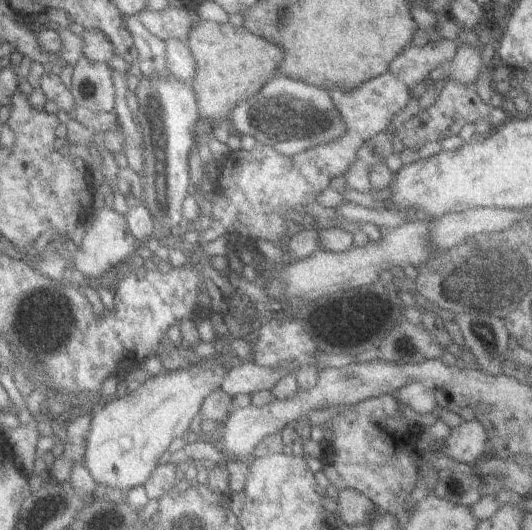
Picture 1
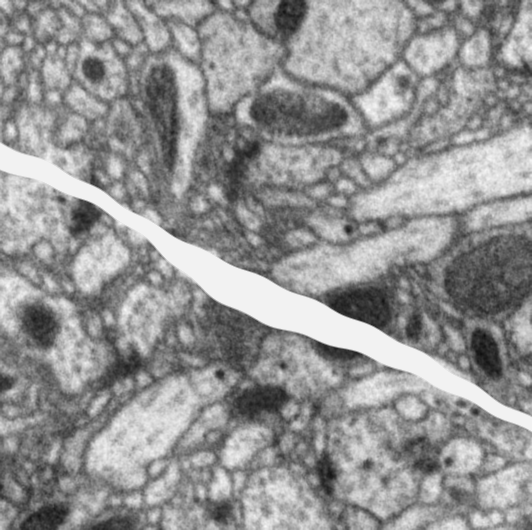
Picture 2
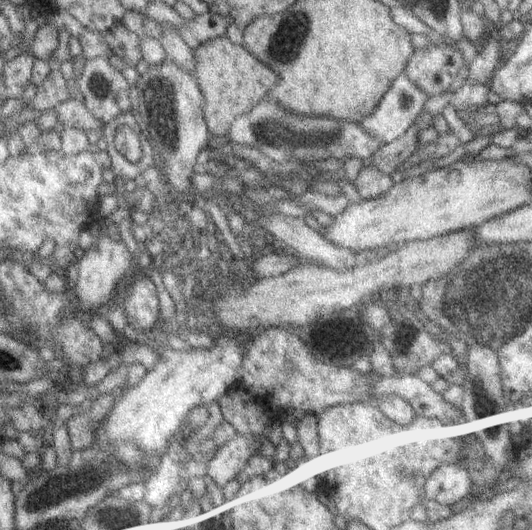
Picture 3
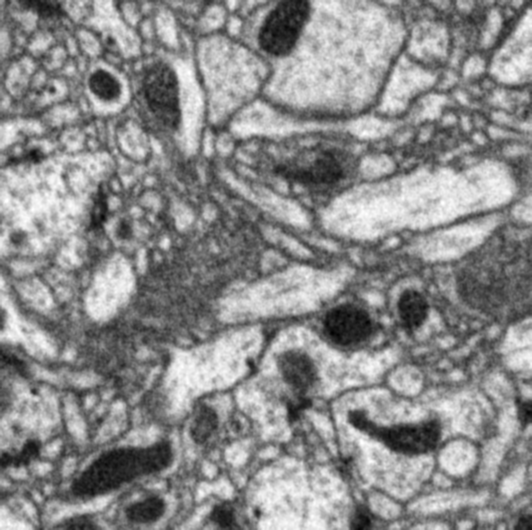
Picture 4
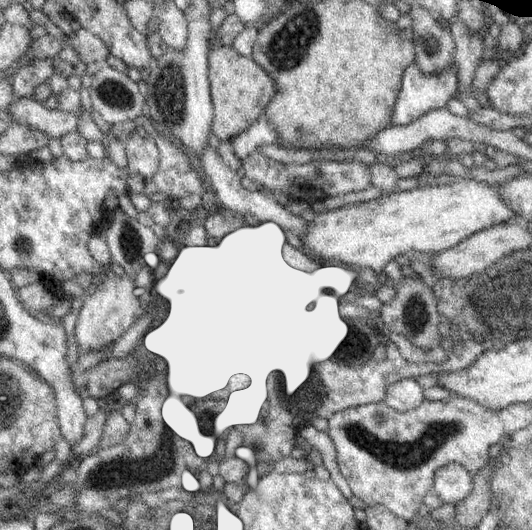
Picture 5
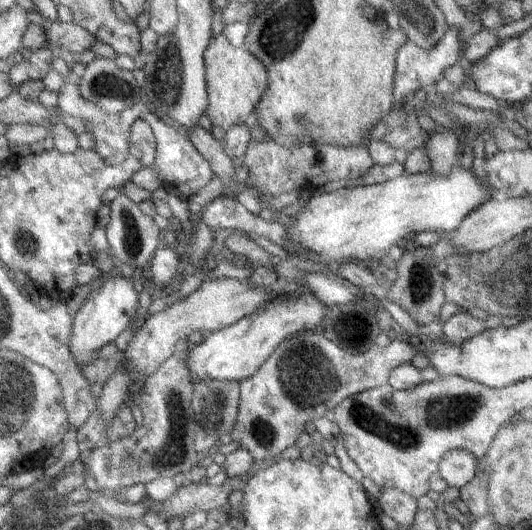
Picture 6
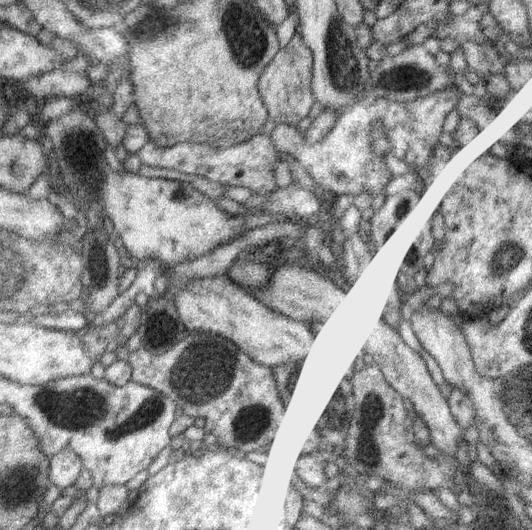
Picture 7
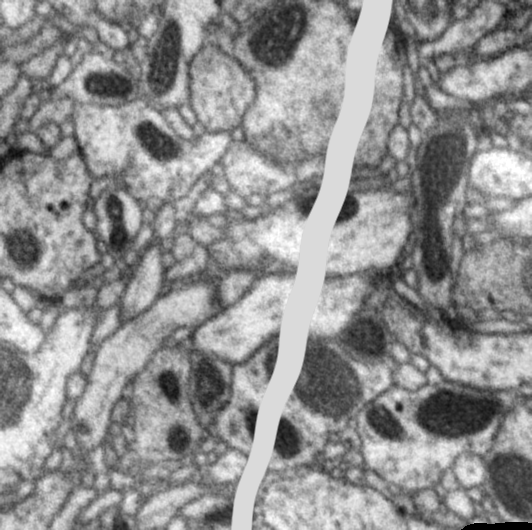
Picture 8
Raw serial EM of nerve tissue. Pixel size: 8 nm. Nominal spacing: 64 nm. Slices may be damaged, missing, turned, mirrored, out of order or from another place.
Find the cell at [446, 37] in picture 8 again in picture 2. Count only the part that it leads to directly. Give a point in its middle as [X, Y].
[390, 97]

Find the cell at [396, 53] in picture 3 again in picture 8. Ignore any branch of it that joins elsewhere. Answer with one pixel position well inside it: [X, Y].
[321, 81]

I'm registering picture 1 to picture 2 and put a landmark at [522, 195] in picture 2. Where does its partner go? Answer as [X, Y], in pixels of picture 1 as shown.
[518, 202]

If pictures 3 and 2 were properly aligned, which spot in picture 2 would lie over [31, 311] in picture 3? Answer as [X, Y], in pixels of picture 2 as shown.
[31, 323]

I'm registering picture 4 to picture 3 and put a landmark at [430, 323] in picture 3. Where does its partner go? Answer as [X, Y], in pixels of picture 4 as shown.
[438, 304]

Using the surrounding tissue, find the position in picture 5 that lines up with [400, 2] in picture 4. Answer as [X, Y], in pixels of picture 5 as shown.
[409, 20]

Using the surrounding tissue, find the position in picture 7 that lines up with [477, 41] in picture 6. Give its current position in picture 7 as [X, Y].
[29, 19]

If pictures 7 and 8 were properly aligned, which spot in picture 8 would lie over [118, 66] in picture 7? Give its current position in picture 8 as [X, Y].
[414, 79]

